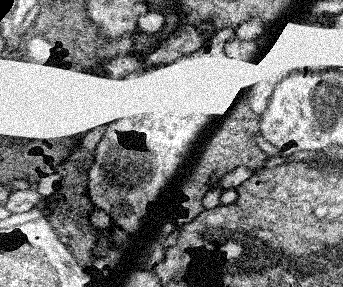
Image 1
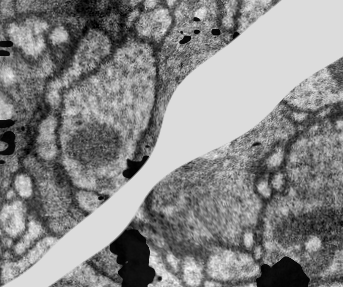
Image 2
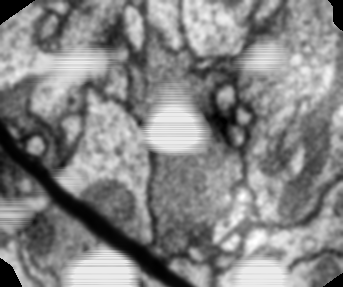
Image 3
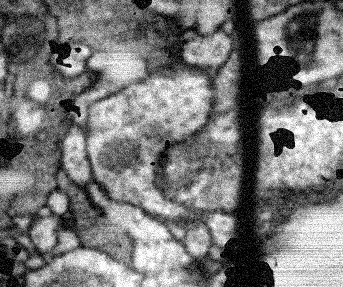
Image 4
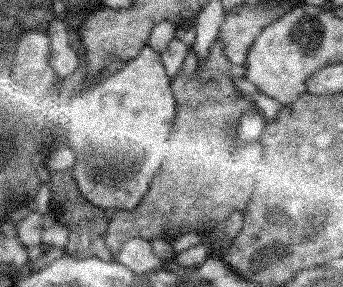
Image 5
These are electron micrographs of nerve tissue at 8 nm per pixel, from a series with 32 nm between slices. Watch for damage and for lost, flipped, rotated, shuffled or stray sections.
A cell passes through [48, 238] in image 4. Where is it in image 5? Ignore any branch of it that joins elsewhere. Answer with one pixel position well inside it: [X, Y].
[29, 231]

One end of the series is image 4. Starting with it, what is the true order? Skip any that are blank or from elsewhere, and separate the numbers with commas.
4, 2, 1, 3, 5

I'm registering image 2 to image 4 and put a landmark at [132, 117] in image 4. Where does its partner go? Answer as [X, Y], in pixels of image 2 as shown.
[107, 105]

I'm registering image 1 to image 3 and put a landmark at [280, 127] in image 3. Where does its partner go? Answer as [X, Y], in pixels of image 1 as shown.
[239, 225]

